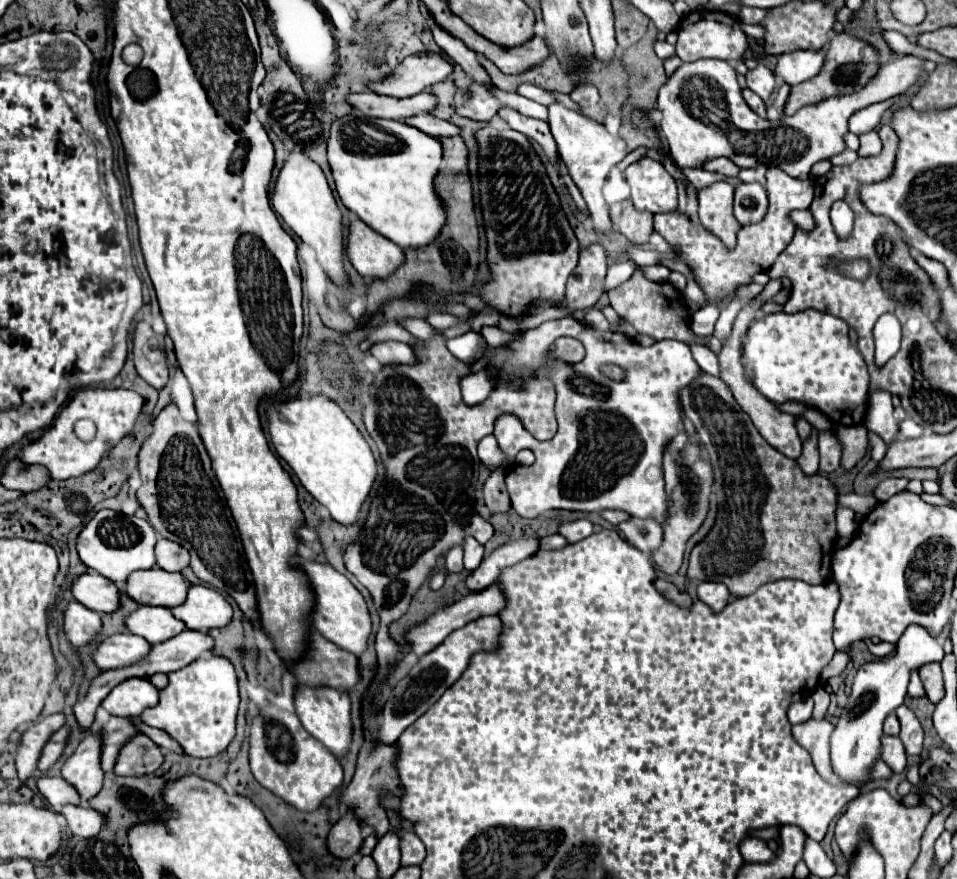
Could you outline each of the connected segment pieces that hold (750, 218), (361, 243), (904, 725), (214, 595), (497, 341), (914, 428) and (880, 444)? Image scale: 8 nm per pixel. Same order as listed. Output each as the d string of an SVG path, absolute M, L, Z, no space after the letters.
M745 182L735 188L735 218L739 224L757 224L767 214L767 206L767 190L761 184Z
M359 218L351 220L347 256L361 276L379 280L385 280L405 264L403 250L389 238L379 236Z
M901 704L895 710L895 714L901 722L899 738L903 740L903 746L905 746L907 754L921 754L921 750L923 750L923 728L921 728L917 716L905 704Z
M191 586L187 600L173 608L173 616L185 622L191 630L209 632L211 628L223 628L233 620L233 608L213 588Z
M495 326L481 328L481 330L483 330L483 336L485 336L485 340L487 340L491 346L505 346L507 342L511 342L511 340L513 340L513 334L509 334L509 332L503 332L503 330L495 328Z
M905 418L903 422L901 422L901 426L899 426L899 436L901 438L917 438L917 436L921 436L923 434L923 428L919 428L913 420L909 420L909 418Z
M868 431L868 436L870 440L870 458L876 462L879 462L885 456L887 445L878 435L871 431Z

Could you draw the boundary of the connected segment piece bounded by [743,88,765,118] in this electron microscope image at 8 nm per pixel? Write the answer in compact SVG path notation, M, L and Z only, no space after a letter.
M745 88L745 90L743 90L743 98L745 98L747 106L749 106L755 114L759 114L761 118L765 116L765 104L763 104L763 100L761 100L759 96L753 96L753 92L749 92L749 88Z

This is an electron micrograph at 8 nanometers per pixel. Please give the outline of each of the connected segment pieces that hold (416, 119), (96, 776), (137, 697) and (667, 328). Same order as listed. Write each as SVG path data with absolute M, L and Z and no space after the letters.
M425 114L425 116L413 116L413 120L407 120L407 124L419 128L421 132L429 134L429 136L435 136L435 138L441 138L441 136L459 136L461 134L461 128L447 122L447 120L441 120L433 114Z
M101 732L85 736L77 752L67 760L67 764L61 770L61 776L79 790L83 806L87 806L87 800L101 790L101 742Z
M127 678L117 684L107 698L103 708L113 716L141 716L143 710L157 706L159 688L155 688L147 678Z
M635 270L635 274L627 282L623 282L617 288L609 290L609 304L639 334L651 336L655 340L673 338L673 340L683 340L683 342L707 344L713 338L713 336L699 336L699 334L693 332L693 328L691 328L691 310L687 308L681 292L673 284L649 280L643 274L643 270Z

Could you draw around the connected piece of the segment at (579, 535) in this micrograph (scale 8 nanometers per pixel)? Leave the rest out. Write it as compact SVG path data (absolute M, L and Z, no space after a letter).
M585 518L575 520L575 522L561 522L559 524L559 534L567 536L571 542L579 542L579 540L587 538L589 534L593 534L593 524Z

